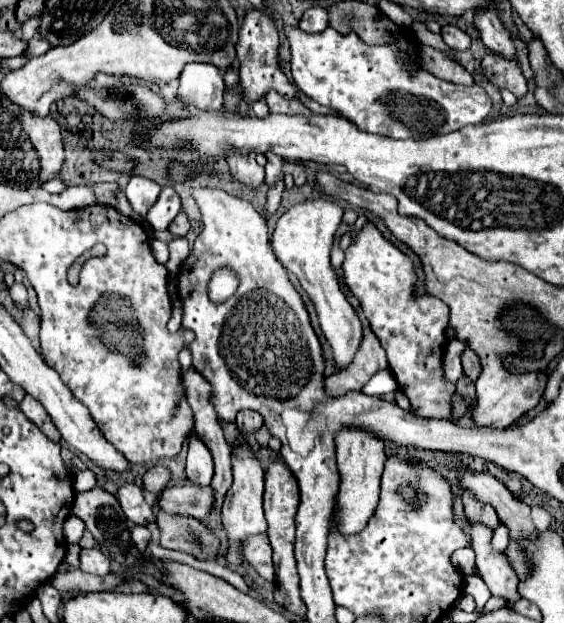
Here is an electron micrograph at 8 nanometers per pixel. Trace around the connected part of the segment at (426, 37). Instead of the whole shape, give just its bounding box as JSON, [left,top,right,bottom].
[412,21,458,61]

